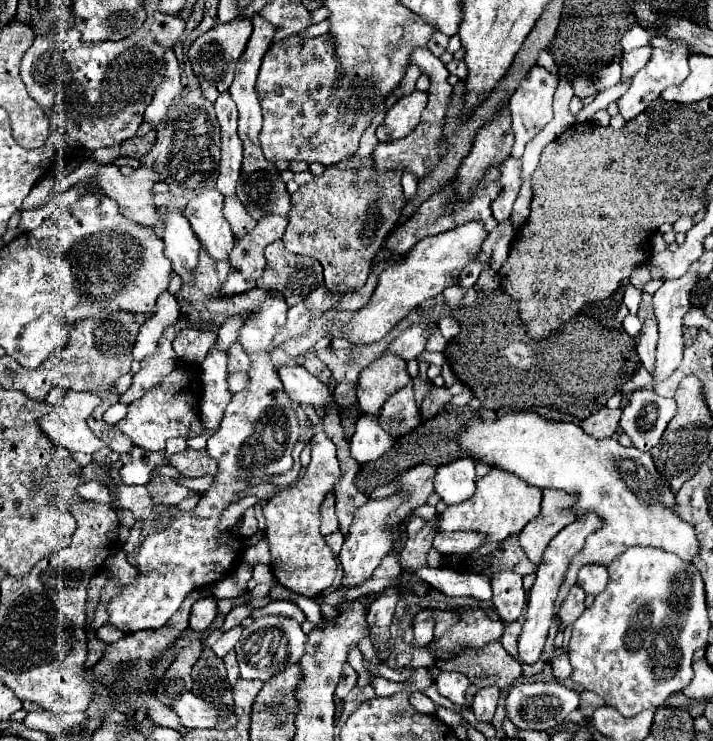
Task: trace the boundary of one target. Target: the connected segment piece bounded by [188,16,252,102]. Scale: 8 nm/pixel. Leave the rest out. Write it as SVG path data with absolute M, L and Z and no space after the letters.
M238 16L234 18L232 22L226 22L226 24L216 24L214 28L210 28L208 32L204 32L202 36L198 36L190 50L188 50L188 56L190 56L190 64L192 64L192 70L196 74L196 78L200 80L200 88L202 88L202 94L214 102L222 92L226 92L234 80L234 70L236 70L236 62L238 58L242 56L244 48L246 48L246 42L252 34L252 22L244 16Z

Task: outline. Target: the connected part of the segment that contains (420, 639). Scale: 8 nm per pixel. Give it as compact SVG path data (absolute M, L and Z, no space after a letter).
M422 610L414 616L414 646L428 646L434 640L434 618L430 610Z

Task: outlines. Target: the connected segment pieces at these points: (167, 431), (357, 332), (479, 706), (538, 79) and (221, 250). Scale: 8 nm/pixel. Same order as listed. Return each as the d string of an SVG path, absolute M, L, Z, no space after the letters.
M176 368L170 376L166 376L156 388L152 388L148 394L144 394L140 400L128 404L128 414L122 418L116 426L128 434L136 446L144 450L164 450L164 442L174 436L182 438L194 438L202 432L200 424L200 380L198 376Z
M466 222L444 234L436 234L420 240L408 252L406 258L402 258L400 262L390 262L384 268L370 302L362 310L358 310L358 314L350 320L344 338L356 342L358 346L368 346L384 338L386 332L390 332L404 316L408 316L412 308L418 308L428 298L436 298L438 294L442 294L444 288L452 286L454 280L460 276L462 268L468 266L472 260L476 260L480 246L486 238L488 232L484 224Z
M496 686L482 688L474 696L472 712L474 712L474 716L476 716L478 722L482 722L482 724L490 724L492 722L492 716L494 716L496 704L498 704L498 698L500 698L500 690Z
M532 66L530 72L524 76L520 88L512 94L510 110L512 110L512 130L516 136L516 142L512 148L514 158L520 158L524 154L524 146L552 120L552 96L554 96L556 86L558 86L558 82L548 70L544 70L540 66Z
M216 188L204 190L192 198L184 210L184 216L190 222L194 234L200 238L202 246L214 260L228 260L236 242L230 224L222 214L222 202L224 198L220 192L216 192Z

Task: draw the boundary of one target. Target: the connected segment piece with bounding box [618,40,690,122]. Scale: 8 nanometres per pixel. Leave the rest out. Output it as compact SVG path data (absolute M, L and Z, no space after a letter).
M670 40L670 48L668 50L662 50L662 48L652 48L652 56L648 60L648 64L644 66L642 72L638 72L632 82L630 82L630 88L628 92L618 100L618 108L620 108L620 114L622 118L628 122L632 118L636 118L640 112L644 112L648 108L650 102L654 102L664 88L668 86L676 86L680 84L686 76L688 76L688 44L682 42L682 40Z

